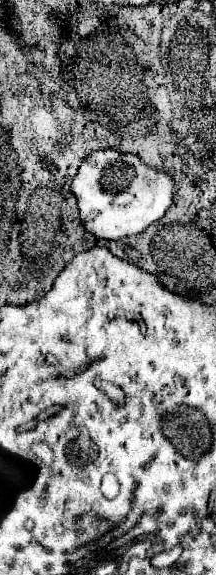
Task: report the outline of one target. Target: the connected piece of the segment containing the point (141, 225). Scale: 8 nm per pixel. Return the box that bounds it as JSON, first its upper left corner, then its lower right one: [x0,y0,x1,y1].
[73,149,177,239]

